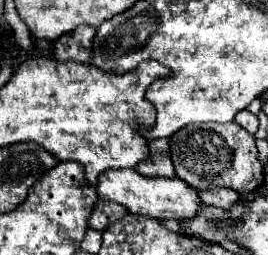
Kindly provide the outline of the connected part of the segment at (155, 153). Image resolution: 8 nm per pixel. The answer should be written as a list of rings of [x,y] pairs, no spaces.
[[[152,139],[150,141],[150,157],[146,161],[142,161],[136,167],[136,171],[140,175],[150,175],[150,177],[174,177],[168,139]]]

